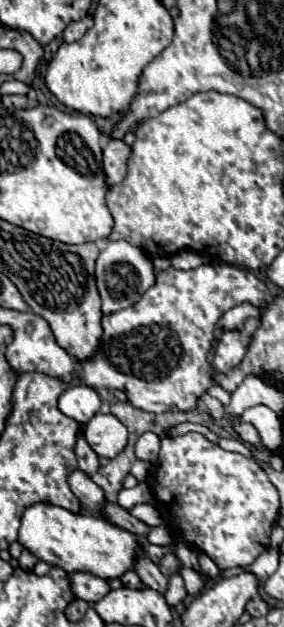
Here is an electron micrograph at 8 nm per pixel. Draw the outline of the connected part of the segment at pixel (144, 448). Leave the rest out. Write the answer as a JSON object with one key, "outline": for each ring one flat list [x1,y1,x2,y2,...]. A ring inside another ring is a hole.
{"outline":[[144,432,138,440,136,440,136,456,146,460,146,462,156,462,158,460,158,452,160,452,160,438,152,432]]}

